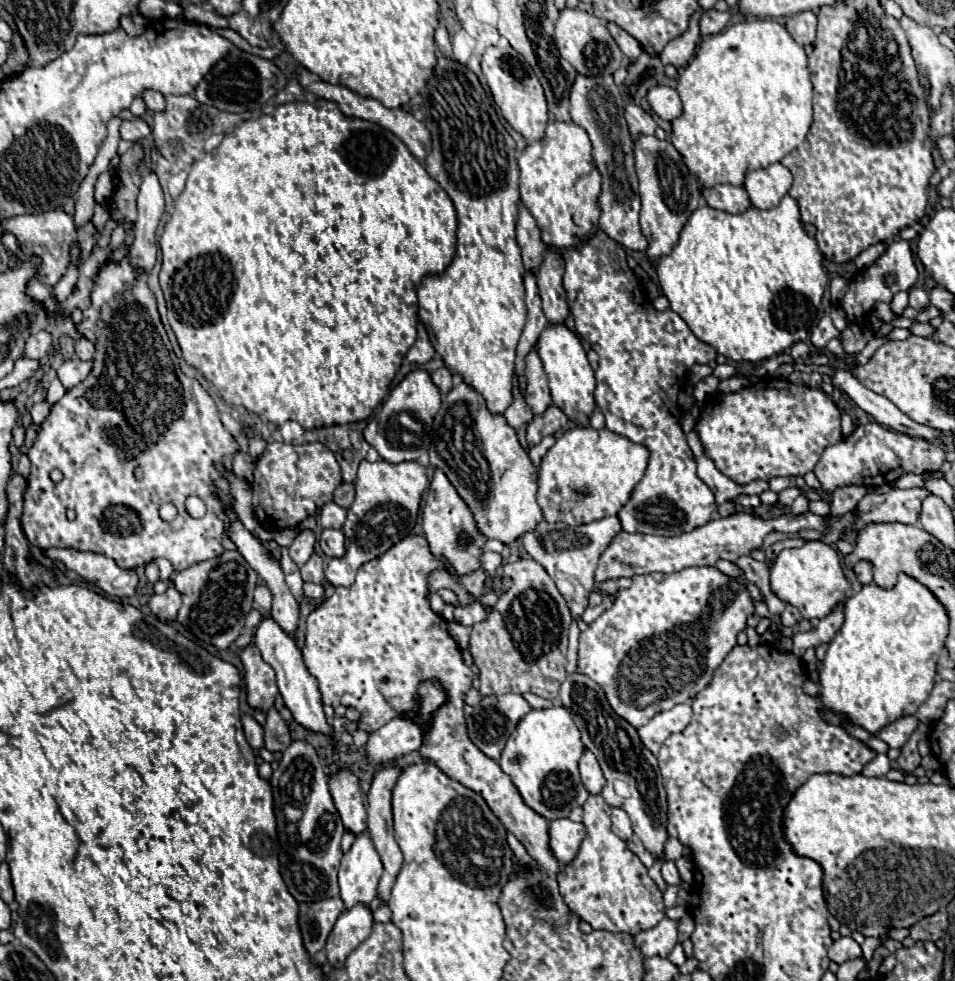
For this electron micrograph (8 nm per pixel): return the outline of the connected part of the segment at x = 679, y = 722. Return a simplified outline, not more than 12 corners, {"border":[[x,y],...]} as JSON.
{"border":[[675,705],[639,727],[645,747],[657,755],[663,741],[691,721],[689,705]]}

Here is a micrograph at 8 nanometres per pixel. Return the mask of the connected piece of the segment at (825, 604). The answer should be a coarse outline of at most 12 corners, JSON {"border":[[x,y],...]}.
{"border":[[823,541],[783,549],[771,589],[809,621],[853,595]]}

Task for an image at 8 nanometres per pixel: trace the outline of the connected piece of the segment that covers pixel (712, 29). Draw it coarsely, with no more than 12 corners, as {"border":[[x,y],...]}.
{"border":[[705,11],[699,21],[701,35],[723,31],[729,11]]}

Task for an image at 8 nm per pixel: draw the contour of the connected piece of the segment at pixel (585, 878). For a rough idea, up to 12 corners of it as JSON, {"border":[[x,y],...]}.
{"border":[[601,795],[557,873],[567,907],[601,931],[635,935],[665,917],[663,893],[611,831]]}

